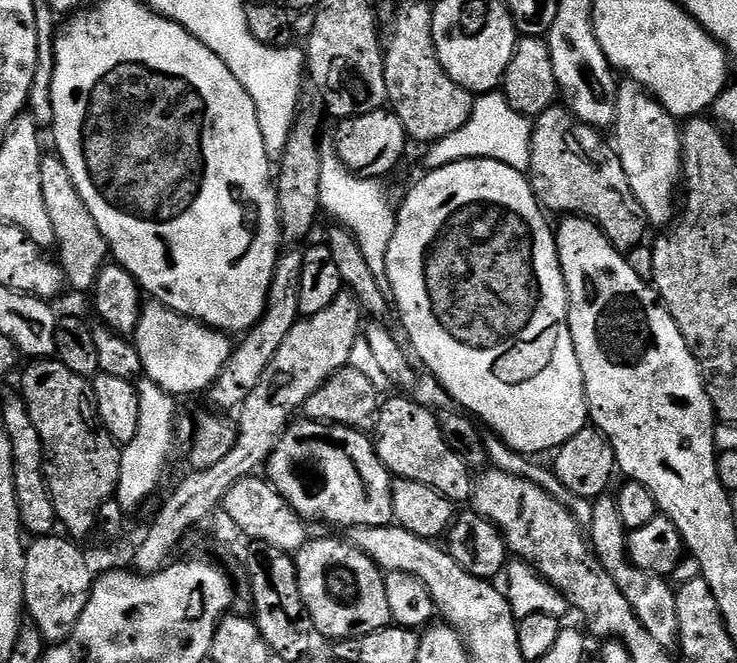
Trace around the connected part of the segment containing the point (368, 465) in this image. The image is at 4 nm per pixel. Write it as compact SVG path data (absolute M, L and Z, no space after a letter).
M297 418L288 425L288 429L284 432L284 437L276 444L276 449L272 452L272 457L268 459L266 465L267 479L282 494L282 498L290 507L304 519L305 522L313 522L312 520L325 520L328 524L337 524L341 530L349 528L373 528L374 526L386 526L393 523L392 518L392 481L387 468L378 458L375 443L365 433L358 431L357 428L347 428L341 424L319 424L316 420L307 418Z

